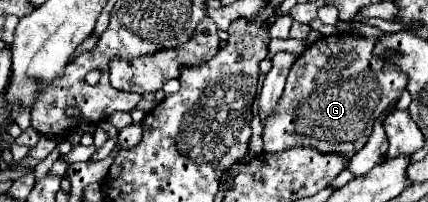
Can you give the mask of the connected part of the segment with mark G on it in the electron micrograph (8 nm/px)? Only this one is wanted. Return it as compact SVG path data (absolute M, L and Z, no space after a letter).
M334 33L320 37L292 65L286 87L270 117L262 121L266 153L290 147L314 147L322 153L356 155L368 141L376 117L406 89L408 77L390 61L374 57L376 37Z

